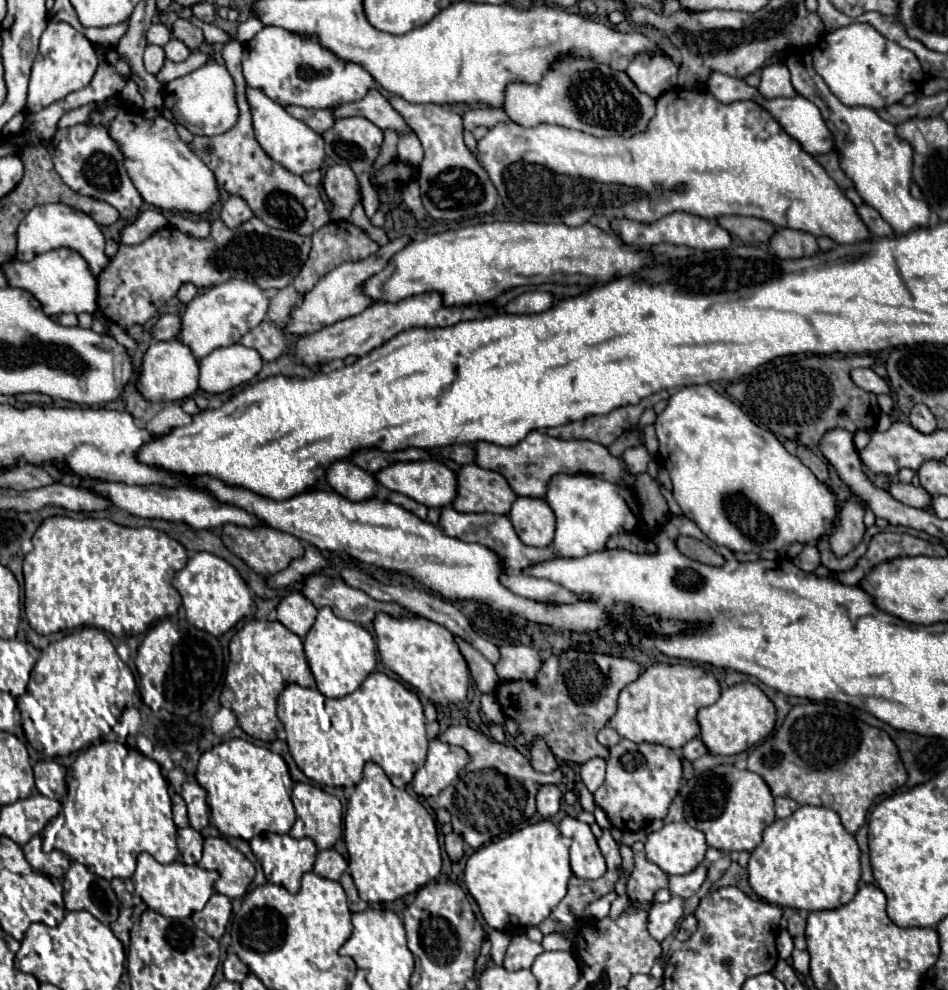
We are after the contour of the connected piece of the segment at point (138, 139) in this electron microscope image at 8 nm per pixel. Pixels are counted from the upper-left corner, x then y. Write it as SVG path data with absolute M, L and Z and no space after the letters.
M104 108L104 112L96 112L90 124L108 124L112 138L122 144L122 152L126 156L124 166L128 168L130 180L150 206L158 210L176 210L176 212L192 212L206 214L218 200L218 184L212 170L188 148L186 142L178 136L172 122L158 116L148 124L142 112L138 112L138 126L134 122L124 120L120 114L122 108Z

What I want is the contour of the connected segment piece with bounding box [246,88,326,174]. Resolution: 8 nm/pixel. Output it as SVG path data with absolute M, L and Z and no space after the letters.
M248 88L246 96L248 96L250 108L252 108L256 140L260 142L260 146L264 148L264 152L272 160L282 164L292 174L312 172L312 170L318 170L322 166L322 162L326 158L326 152L324 152L324 138L320 134L316 134L302 120L296 120L294 116L290 116L284 106L280 106L278 102L264 96L264 92L256 92L254 88Z

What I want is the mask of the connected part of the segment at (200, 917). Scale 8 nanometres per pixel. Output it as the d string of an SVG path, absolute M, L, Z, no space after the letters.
M214 892L208 904L201 911L194 913L191 919L194 925L204 930L208 936L220 940L230 920L230 912L232 912L232 904L228 896Z

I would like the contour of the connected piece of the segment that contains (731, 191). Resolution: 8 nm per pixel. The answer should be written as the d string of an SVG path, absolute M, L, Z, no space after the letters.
M706 90L664 92L658 98L658 110L652 124L648 124L648 130L628 140L620 136L600 140L580 130L548 124L540 124L536 128L524 128L516 122L496 124L478 142L478 160L486 168L492 184L496 184L506 210L520 222L580 226L594 214L656 222L666 214L684 210L708 220L730 214L754 216L774 224L776 228L828 236L836 244L856 244L872 238L870 230L856 212L856 206L844 196L818 160L792 136L788 136L768 110L760 106L758 122L758 102L738 100L722 104Z

